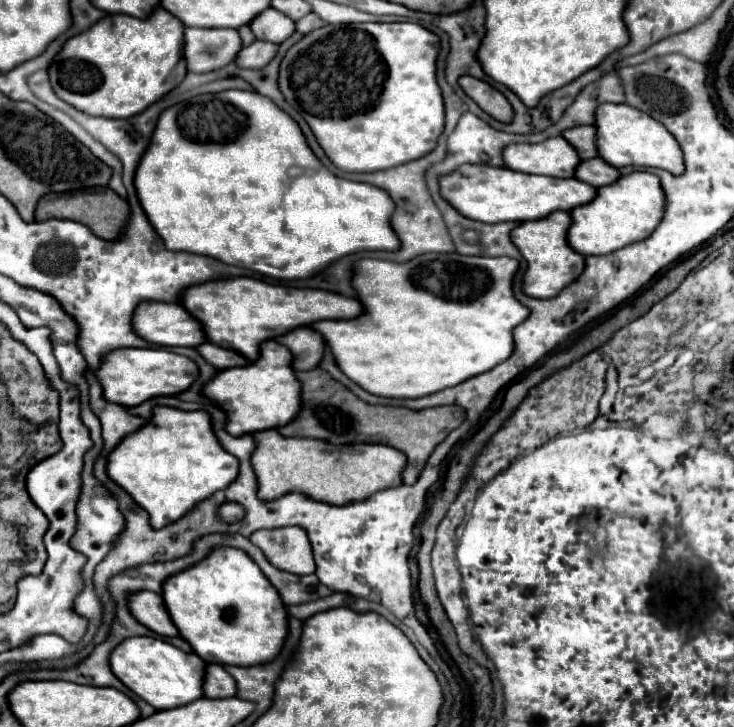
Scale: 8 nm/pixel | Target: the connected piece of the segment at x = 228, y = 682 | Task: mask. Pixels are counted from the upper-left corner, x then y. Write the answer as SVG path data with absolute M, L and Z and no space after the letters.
M206 664L204 672L204 696L206 698L230 698L236 696L236 682L220 664Z

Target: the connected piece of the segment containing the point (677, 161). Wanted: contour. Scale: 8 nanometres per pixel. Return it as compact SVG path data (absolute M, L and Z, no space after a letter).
M600 104L596 110L596 146L600 148L600 158L604 162L622 166L648 166L662 168L670 174L684 172L684 158L678 142L672 134L652 116L628 106L628 104Z

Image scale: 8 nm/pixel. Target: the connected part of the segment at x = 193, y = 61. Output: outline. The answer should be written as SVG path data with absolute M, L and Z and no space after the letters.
M186 28L184 60L188 72L212 72L230 64L242 48L238 30Z

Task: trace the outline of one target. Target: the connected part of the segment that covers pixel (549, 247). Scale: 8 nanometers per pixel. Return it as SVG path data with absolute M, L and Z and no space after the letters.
M554 212L548 220L536 222L522 222L510 234L514 246L524 256L528 268L522 276L522 292L532 298L554 298L560 294L562 288L572 284L580 272L584 270L584 256L574 252L566 242L566 232L570 228L570 214L568 212Z

